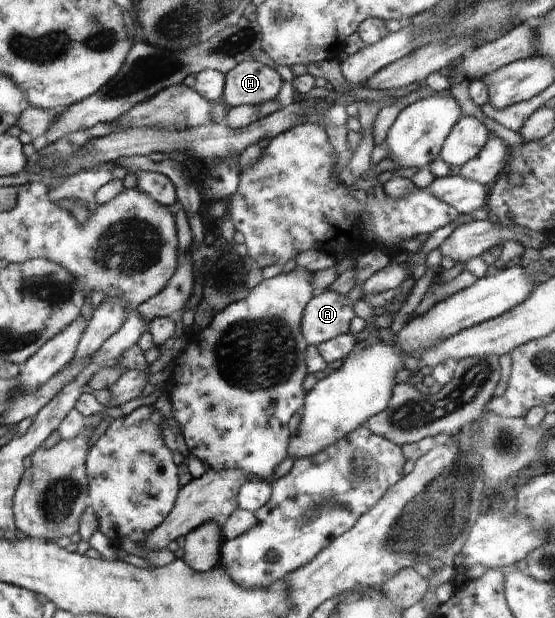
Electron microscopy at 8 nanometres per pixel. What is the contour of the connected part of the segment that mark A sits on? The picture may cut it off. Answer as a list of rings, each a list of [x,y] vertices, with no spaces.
[[[326,289],[315,293],[304,306],[302,333],[309,345],[324,343],[349,333],[349,323],[356,316],[346,295]]]

